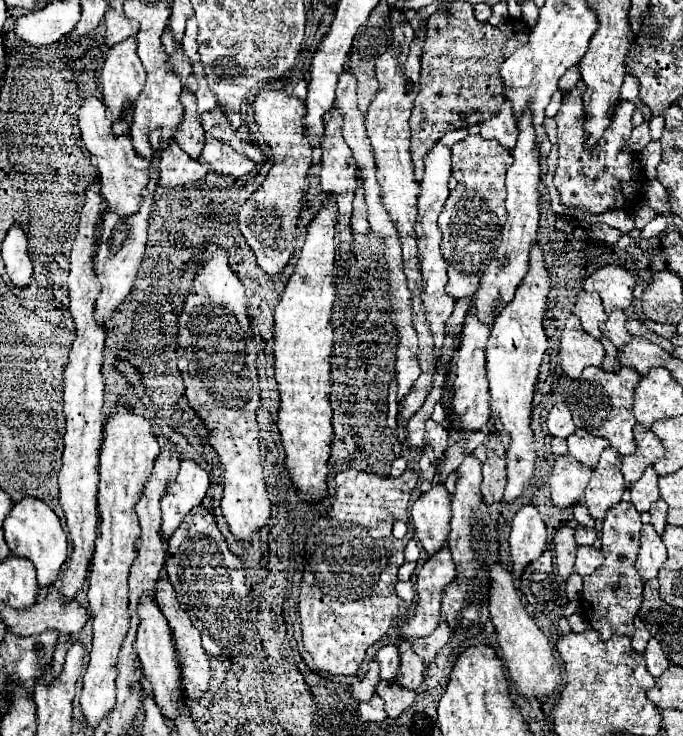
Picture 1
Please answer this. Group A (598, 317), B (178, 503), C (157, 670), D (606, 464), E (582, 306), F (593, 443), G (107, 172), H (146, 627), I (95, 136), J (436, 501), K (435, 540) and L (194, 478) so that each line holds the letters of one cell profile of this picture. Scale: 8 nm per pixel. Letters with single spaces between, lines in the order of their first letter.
A E
B L
C H
D
F
G I
J K

